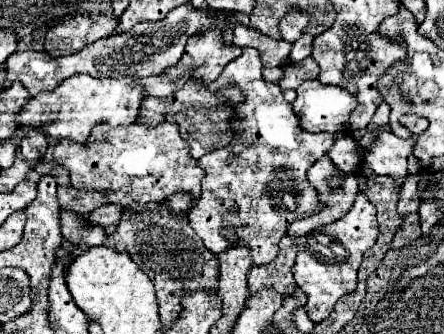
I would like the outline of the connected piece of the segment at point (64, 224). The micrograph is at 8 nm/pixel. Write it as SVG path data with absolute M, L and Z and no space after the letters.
M71 211L61 213L61 229L63 229L63 239L71 241L73 245L79 243L79 245L95 247L95 245L103 245L103 241L107 239L103 227L87 225L81 215Z

